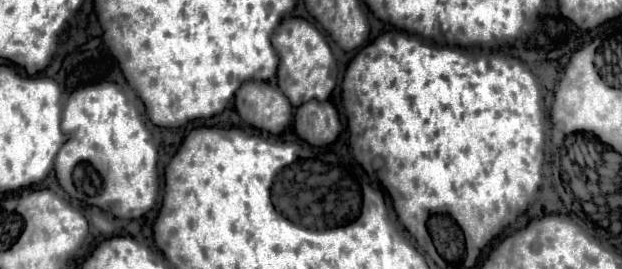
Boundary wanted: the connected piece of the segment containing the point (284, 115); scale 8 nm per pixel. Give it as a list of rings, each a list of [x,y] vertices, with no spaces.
[[[245,83],[235,95],[241,119],[261,131],[279,135],[293,119],[293,107],[275,83]]]

